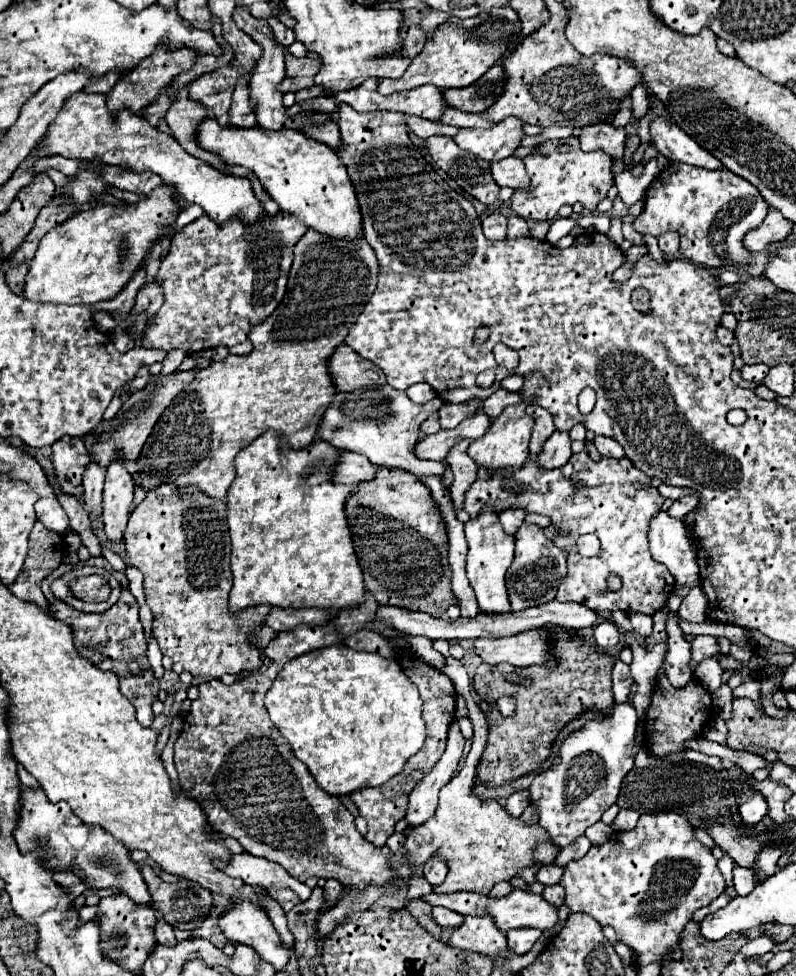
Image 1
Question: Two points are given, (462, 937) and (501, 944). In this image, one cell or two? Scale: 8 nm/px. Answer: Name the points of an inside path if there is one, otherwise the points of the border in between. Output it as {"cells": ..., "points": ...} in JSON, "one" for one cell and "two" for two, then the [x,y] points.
{"cells":"one","points":[[499,939]]}

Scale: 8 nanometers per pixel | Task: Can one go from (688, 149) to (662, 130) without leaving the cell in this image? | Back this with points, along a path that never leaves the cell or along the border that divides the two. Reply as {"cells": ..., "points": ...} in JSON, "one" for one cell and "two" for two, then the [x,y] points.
{"cells":"one","points":[[687,145],[671,135]]}

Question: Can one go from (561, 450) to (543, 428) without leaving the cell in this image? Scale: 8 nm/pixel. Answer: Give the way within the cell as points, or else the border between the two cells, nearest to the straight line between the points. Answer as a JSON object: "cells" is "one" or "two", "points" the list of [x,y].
{"cells":"two","points":[[536,458],[538,455],[541,455],[542,449],[544,448],[546,441],[553,435],[553,432],[556,431]]}

